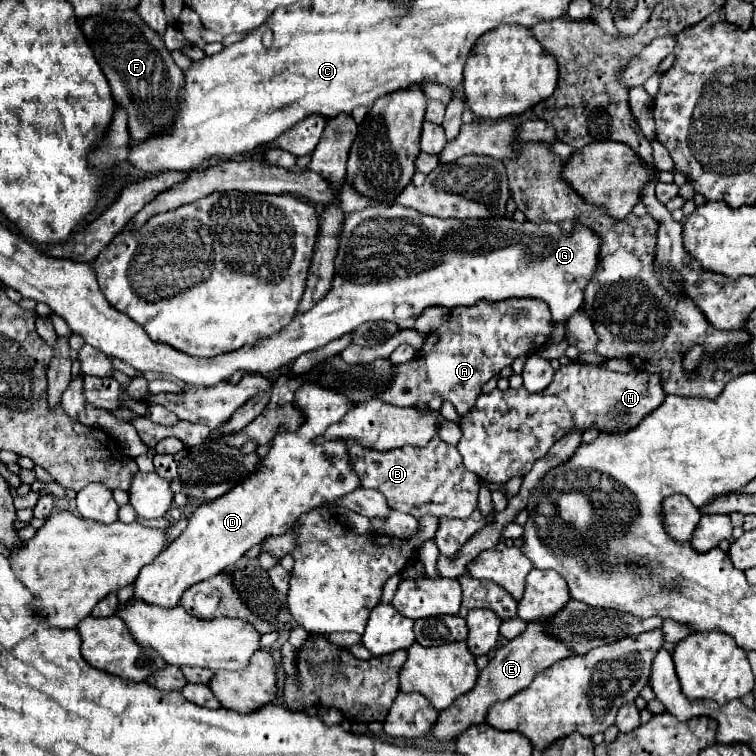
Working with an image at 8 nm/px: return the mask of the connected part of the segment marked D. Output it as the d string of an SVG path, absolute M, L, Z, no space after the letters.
M304 381L296 389L294 407L304 415L302 427L294 433L280 427L270 441L268 455L260 459L260 467L248 479L232 487L228 495L212 499L212 503L200 503L194 509L180 537L140 571L134 583L134 597L160 607L174 607L188 587L224 573L250 547L260 545L262 539L286 533L302 513L332 507L340 497L360 487L360 477L352 469L346 443L314 445L332 423L338 423L354 407L348 395L318 381Z

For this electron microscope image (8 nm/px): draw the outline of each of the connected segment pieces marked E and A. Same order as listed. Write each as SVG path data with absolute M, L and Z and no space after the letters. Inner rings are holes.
M540 621L528 623L524 633L520 633L516 639L504 643L502 647L498 647L494 651L492 659L478 675L476 687L472 691L468 691L468 695L462 695L460 699L456 699L456 703L452 703L452 707L448 707L440 713L438 723L434 727L434 737L440 741L450 741L450 739L456 739L470 725L484 723L486 711L494 701L504 701L504 699L512 697L514 693L526 689L532 683L536 673L544 671L546 667L550 667L552 663L560 661L560 659L566 659L568 655L572 655L572 651L568 651L568 647L564 647L564 643L556 643L556 639L552 639L552 635L544 635L544 627L540 627Z
M508 299L504 303L484 301L472 307L454 307L444 329L440 327L440 343L432 351L432 361L410 361L406 363L406 371L401 371L398 365L388 385L374 397L396 407L414 407L438 397L450 401L462 417L474 407L482 385L504 369L504 355L522 357L544 347L546 341L550 341L552 329L554 323L548 305L540 299ZM538 337L544 341L534 341Z

